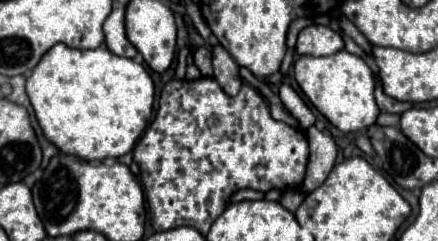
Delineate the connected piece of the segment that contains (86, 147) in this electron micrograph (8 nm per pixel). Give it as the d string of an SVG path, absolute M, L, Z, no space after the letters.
M55 44L27 78L27 94L49 142L65 154L101 162L133 150L149 124L155 84L143 64L117 56L107 46L77 50Z

